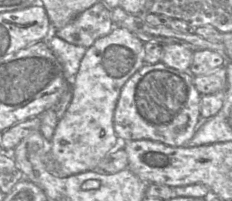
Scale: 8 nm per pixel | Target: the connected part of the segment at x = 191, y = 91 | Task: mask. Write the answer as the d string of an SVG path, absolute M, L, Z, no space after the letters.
M162 62L145 64L123 85L114 112L114 130L120 142L152 140L182 147L194 136L202 122L200 93L189 71L179 71Z

